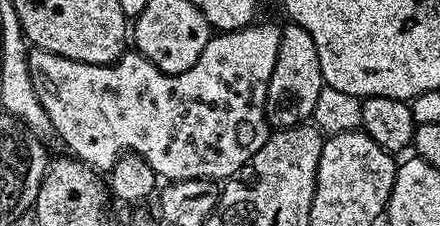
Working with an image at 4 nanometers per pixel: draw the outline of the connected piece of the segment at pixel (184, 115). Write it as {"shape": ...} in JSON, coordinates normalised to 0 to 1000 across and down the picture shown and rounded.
{"shape":[[[575,97],[559,124],[484,155],[482,173],[468,186],[468,221],[459,221],[450,274],[441,274],[441,292],[432,292],[432,310],[423,310],[414,327],[377,327],[368,310],[359,310],[359,292],[350,292],[350,274],[341,274],[320,230],[307,221],[284,226],[268,270],[268,292],[189,283],[175,265],[152,265],[111,230],[82,221],[68,248],[68,345],[77,363],[86,451],[95,451],[95,469],[105,469],[105,504],[114,504],[120,588],[132,606],[132,619],[136,602],[139,628],[157,655],[148,659],[170,704],[186,712],[220,765],[243,770],[252,761],[259,717],[268,717],[275,690],[300,677],[325,699],[350,748],[357,783],[382,805],[393,796],[500,805],[511,788],[539,774],[545,748],[561,743],[570,726],[577,681],[586,681],[586,664],[595,664],[595,646],[609,624],[614,597],[614,553],[600,513],[600,456],[605,451],[607,385],[614,381],[614,345],[623,319],[625,257],[632,248],[639,128],[630,115],[625,124],[618,106],[591,102]]]}

